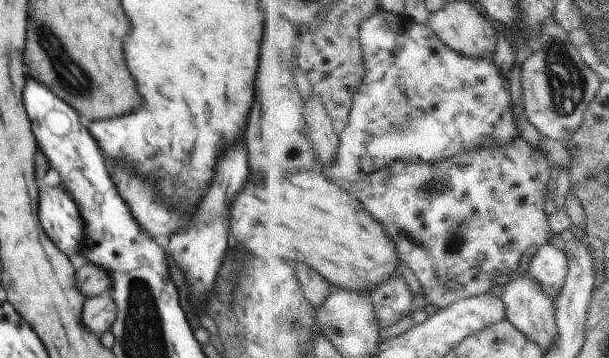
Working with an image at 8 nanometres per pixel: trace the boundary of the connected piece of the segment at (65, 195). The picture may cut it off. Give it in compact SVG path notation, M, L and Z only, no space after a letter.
M63 185L41 189L38 214L45 233L63 253L83 256L84 221L78 205Z

